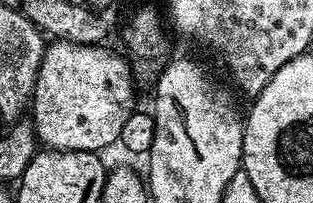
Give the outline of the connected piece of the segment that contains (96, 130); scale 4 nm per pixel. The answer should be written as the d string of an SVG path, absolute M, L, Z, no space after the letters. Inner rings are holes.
M54 40L44 48L32 95L31 121L35 124L36 138L50 150L101 153L118 142L122 126L136 110L135 95L137 91L131 79L130 64L120 54L117 56L101 45Z

